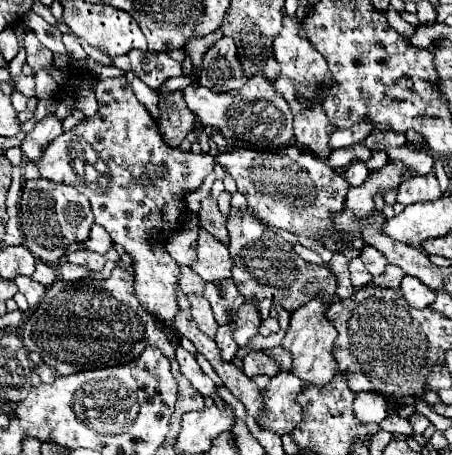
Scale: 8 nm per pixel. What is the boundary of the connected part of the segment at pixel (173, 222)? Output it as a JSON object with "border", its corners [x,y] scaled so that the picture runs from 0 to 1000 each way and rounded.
{"border":[[[272,165],[254,174],[219,174],[210,187],[210,209],[219,226],[219,244],[170,270],[162,284],[139,288],[126,305],[91,327],[91,345],[77,354],[91,389],[162,407],[179,420],[210,473],[210,490],[228,495],[246,516],[250,534],[268,538],[294,565],[294,644],[316,684],[347,697],[347,705],[387,741],[400,741],[387,719],[387,692],[396,688],[392,670],[392,635],[396,635],[396,582],[369,556],[369,525],[400,499],[400,477],[414,468],[409,429],[436,415],[458,385],[476,371],[476,345],[462,336],[405,336],[392,323],[374,323],[352,290],[347,266],[294,209],[290,187]]]}

